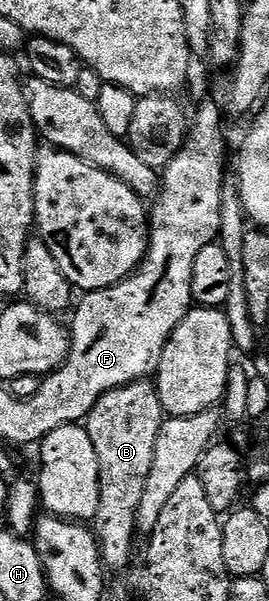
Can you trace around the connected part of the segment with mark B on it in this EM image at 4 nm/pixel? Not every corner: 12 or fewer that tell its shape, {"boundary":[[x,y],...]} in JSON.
{"boundary":[[134,381],[85,428],[99,468],[93,532],[108,570],[131,565],[137,511],[165,420]]}

